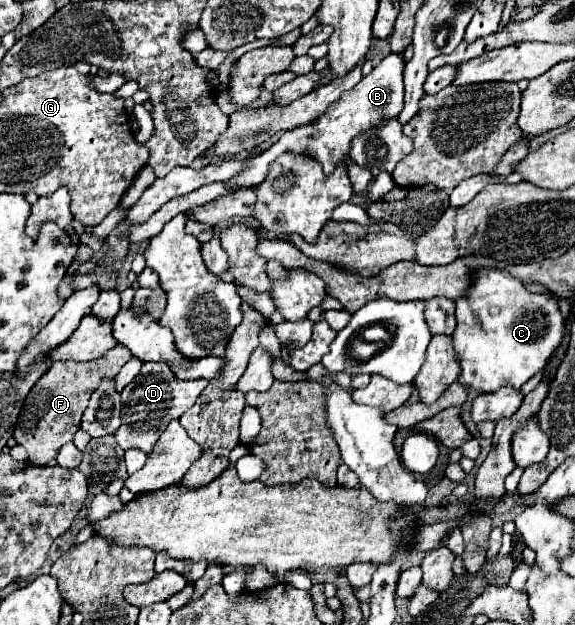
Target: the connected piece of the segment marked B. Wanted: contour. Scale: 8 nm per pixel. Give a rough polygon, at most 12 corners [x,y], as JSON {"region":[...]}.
{"region":[[391,52],[325,114],[285,132],[229,186],[257,186],[283,152],[327,174],[353,136],[403,110],[403,54]]}

